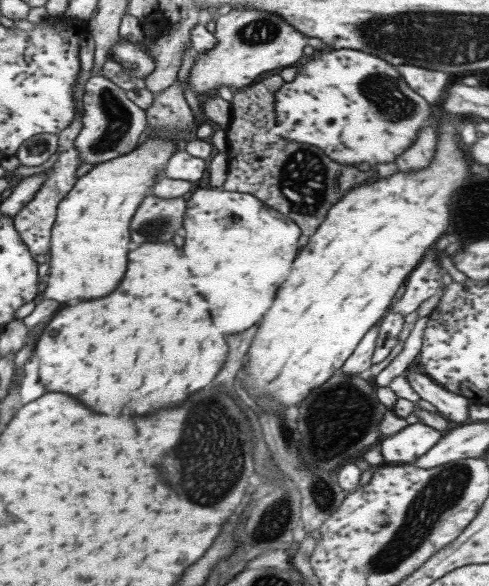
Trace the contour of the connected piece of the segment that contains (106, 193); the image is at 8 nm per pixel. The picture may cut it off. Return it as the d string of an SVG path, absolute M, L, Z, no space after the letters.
M148 137L144 143L136 146L124 155L114 157L108 161L97 163L84 175L77 178L69 192L57 204L55 220L50 234L50 253L48 253L48 272L46 285L35 296L34 303L41 299L51 299L68 303L76 299L96 299L104 297L118 285L126 269L126 253L128 253L128 225L131 217L144 199L148 187L152 187L156 175L162 173L162 167L174 152L176 143L170 139Z

